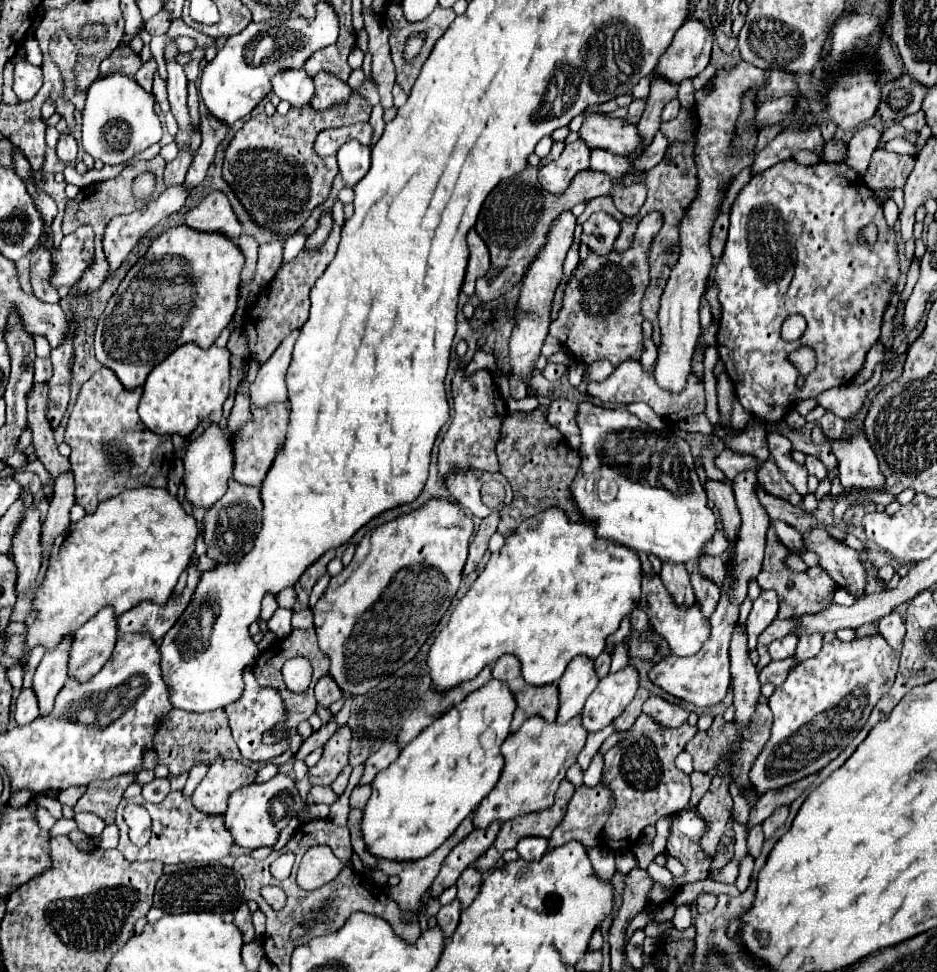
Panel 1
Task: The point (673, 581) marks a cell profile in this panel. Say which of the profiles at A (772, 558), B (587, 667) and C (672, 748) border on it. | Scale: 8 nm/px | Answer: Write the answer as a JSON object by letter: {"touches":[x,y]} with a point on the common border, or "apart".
{"A":"apart","B":"apart","C":"apart"}

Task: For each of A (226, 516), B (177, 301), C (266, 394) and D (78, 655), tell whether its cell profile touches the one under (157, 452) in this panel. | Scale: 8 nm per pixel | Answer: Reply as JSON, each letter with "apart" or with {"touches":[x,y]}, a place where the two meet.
{"A":"apart","B":{"touches":[119,379]},"C":"apart","D":{"touches":[126,490]}}

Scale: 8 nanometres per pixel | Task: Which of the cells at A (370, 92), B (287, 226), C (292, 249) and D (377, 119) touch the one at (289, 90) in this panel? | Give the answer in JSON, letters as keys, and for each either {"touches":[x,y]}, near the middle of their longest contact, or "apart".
{"A":"apart","B":{"touches":[301,106]},"C":"apart","D":"apart"}

